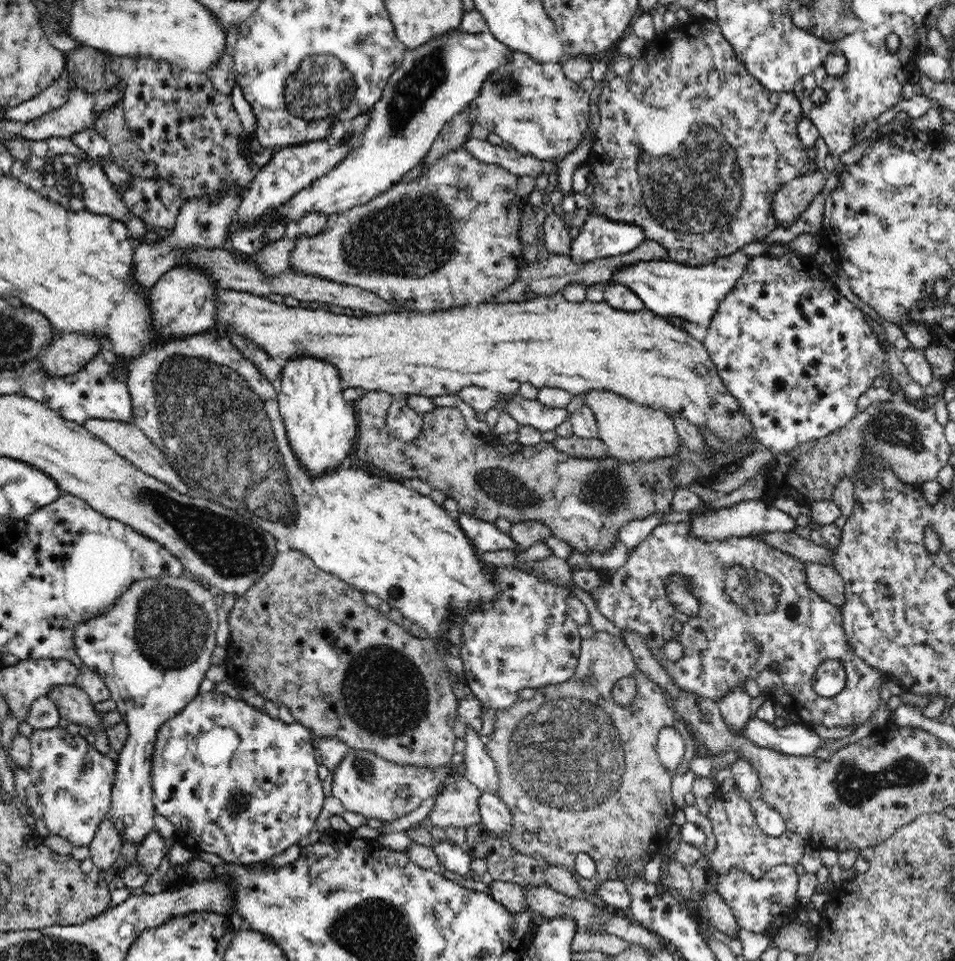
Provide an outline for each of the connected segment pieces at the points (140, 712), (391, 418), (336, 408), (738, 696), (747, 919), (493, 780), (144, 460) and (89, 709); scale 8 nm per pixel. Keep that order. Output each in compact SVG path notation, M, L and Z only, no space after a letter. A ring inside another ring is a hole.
M162 575L162 578L149 578L146 580L138 580L130 585L130 588L114 602L114 606L106 612L106 614L98 615L96 618L86 620L86 622L78 622L74 626L74 648L77 655L84 661L87 667L90 667L106 684L106 687L111 693L111 698L116 703L118 713L122 715L122 720L127 724L129 733L125 746L119 752L117 760L117 773L114 781L114 786L111 790L111 810L109 818L114 822L114 828L118 829L118 833L122 835L122 842L131 842L140 846L141 842L145 840L146 835L154 832L156 810L153 803L153 790L150 782L150 768L151 756L154 755L155 743L159 727L168 720L178 715L192 700L199 694L200 685L206 679L206 673L210 668L210 658L212 652L217 646L216 631L218 630L218 610L219 606L214 601L214 594L208 589L202 587L198 581L192 581L187 577L174 578L168 575Z
M403 396L392 398L385 419L392 436L403 441L412 442L421 433L423 414L410 409Z
M298 357L283 364L280 384L277 388L277 401L286 429L287 442L300 465L307 470L311 478L322 478L332 469L338 469L340 462L352 452L357 437L357 418L352 402L346 401L342 395L338 369L330 362L318 360L318 357Z
M736 688L726 698L722 697L722 700L718 702L717 706L724 723L730 727L730 731L734 732L734 734L740 734L743 726L750 720L752 700L745 689Z
M786 863L771 867L760 879L754 878L741 867L735 867L734 870L712 875L711 882L715 882L718 893L732 909L738 926L750 932L762 933L767 930L772 937L780 927L803 917L798 907L806 908L802 903L797 904L799 874Z
M466 725L465 773L463 777L482 791L498 795L499 778L495 762L487 754L486 739Z
M90 418L86 420L84 426L94 436L102 439L110 448L113 448L118 454L121 454L126 460L129 460L134 466L143 470L148 476L166 483L168 486L176 489L180 494L188 495L190 488L182 481L182 478L172 468L172 465L166 460L164 453L136 426L134 422L124 422L123 420L104 420L103 418Z
M59 685L47 695L57 705L60 717L69 723L86 725L95 731L100 727L103 719L88 694L77 685Z

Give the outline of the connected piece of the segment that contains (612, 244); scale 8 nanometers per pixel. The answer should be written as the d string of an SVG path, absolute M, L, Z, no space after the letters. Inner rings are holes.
M589 212L586 224L573 240L569 258L574 263L618 257L634 250L646 240L644 230L630 223L609 220L602 214Z

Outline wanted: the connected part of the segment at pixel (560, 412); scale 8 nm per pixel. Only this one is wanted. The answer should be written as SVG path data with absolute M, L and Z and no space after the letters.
M519 391L506 399L499 408L508 412L512 418L517 420L519 425L530 425L540 429L540 432L554 431L556 426L560 426L569 418L565 408L548 408L539 403L538 399L524 398Z

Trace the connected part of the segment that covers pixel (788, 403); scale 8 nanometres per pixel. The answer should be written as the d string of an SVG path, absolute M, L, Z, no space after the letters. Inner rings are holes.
M792 253L784 254L778 258L768 254L750 257L742 278L722 299L722 302L719 302L718 310L709 324L708 334L706 334L703 344L709 351L710 358L717 367L722 382L725 383L726 390L729 390L729 393L737 399L742 410L748 414L750 422L753 423L754 434L757 435L759 444L768 446L778 456L780 453L789 453L789 450L796 449L803 442L828 437L835 430L841 429L846 423L851 421L851 418L856 414L858 397L864 394L870 388L872 382L886 371L886 354L882 351L879 340L864 315L860 309L854 307L838 291L834 279L826 277L820 271L819 265L812 255L798 253L796 256L796 254Z

